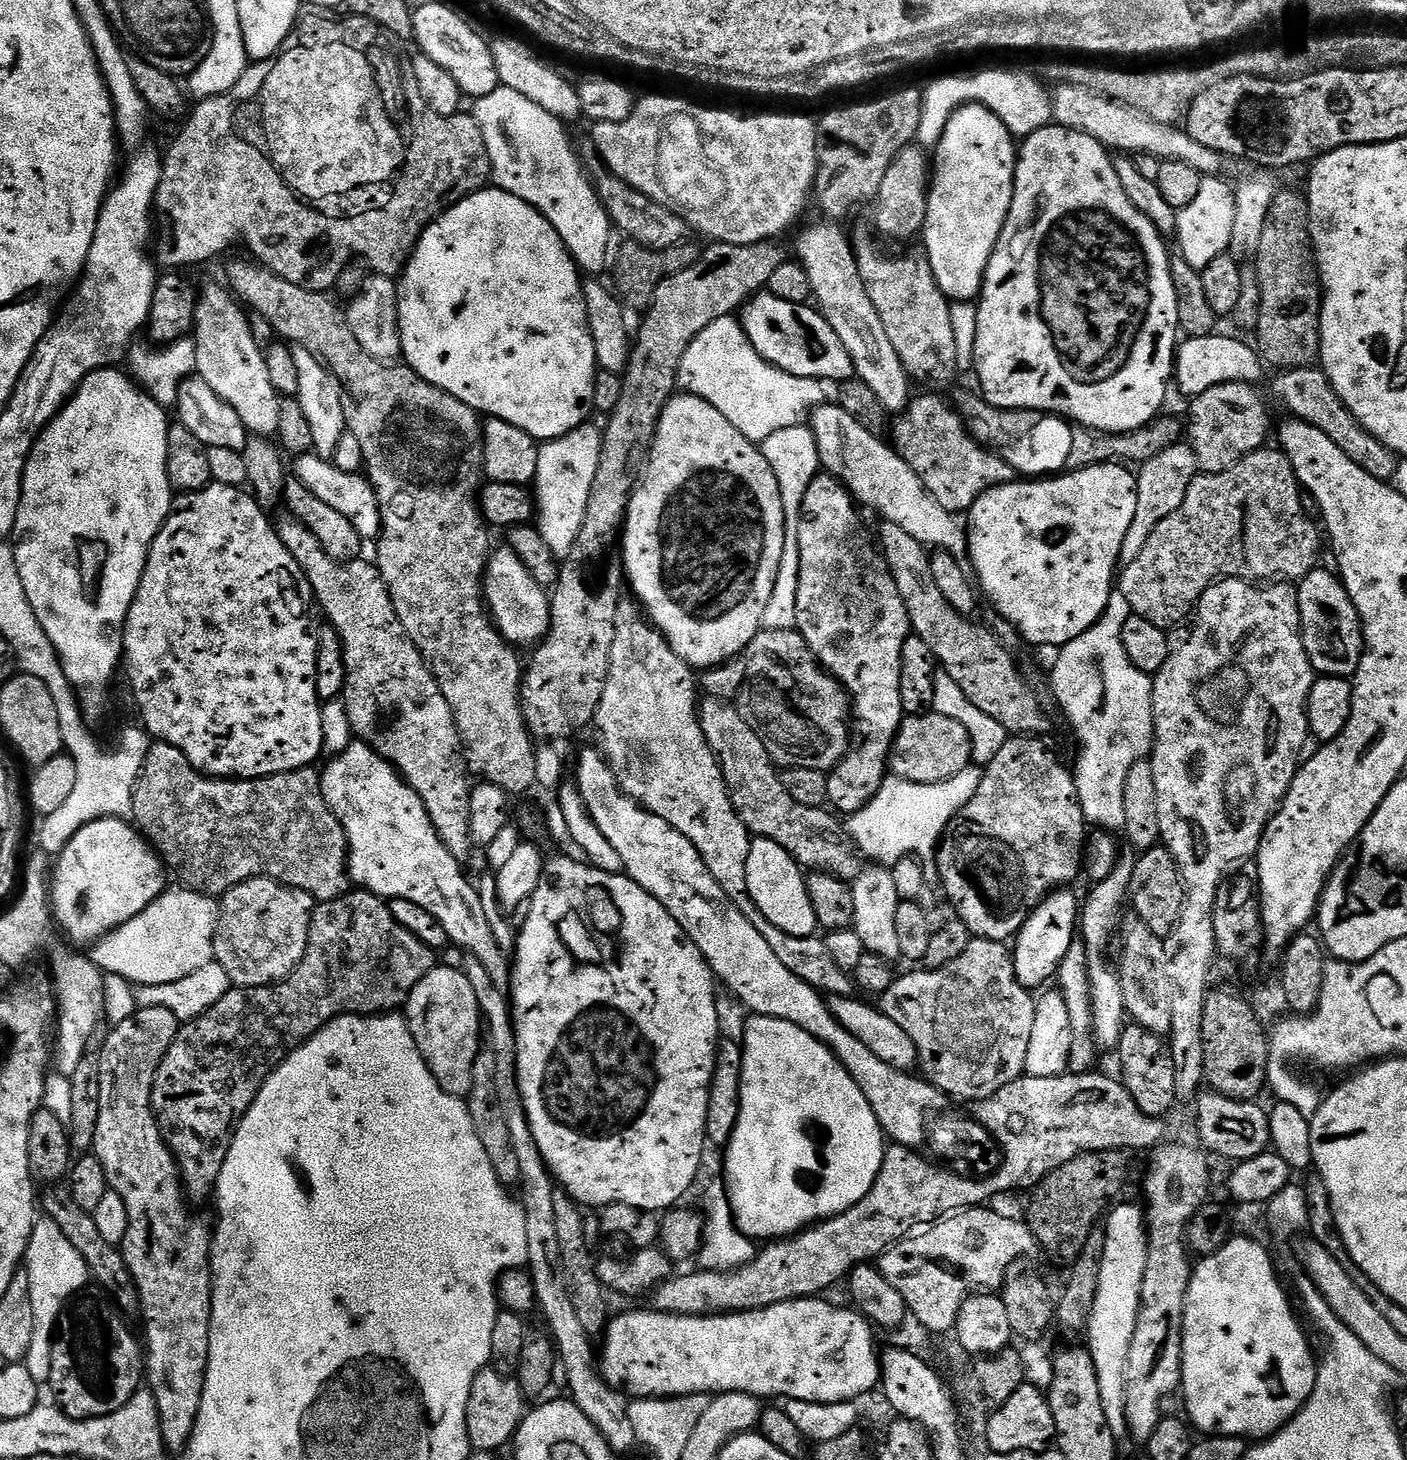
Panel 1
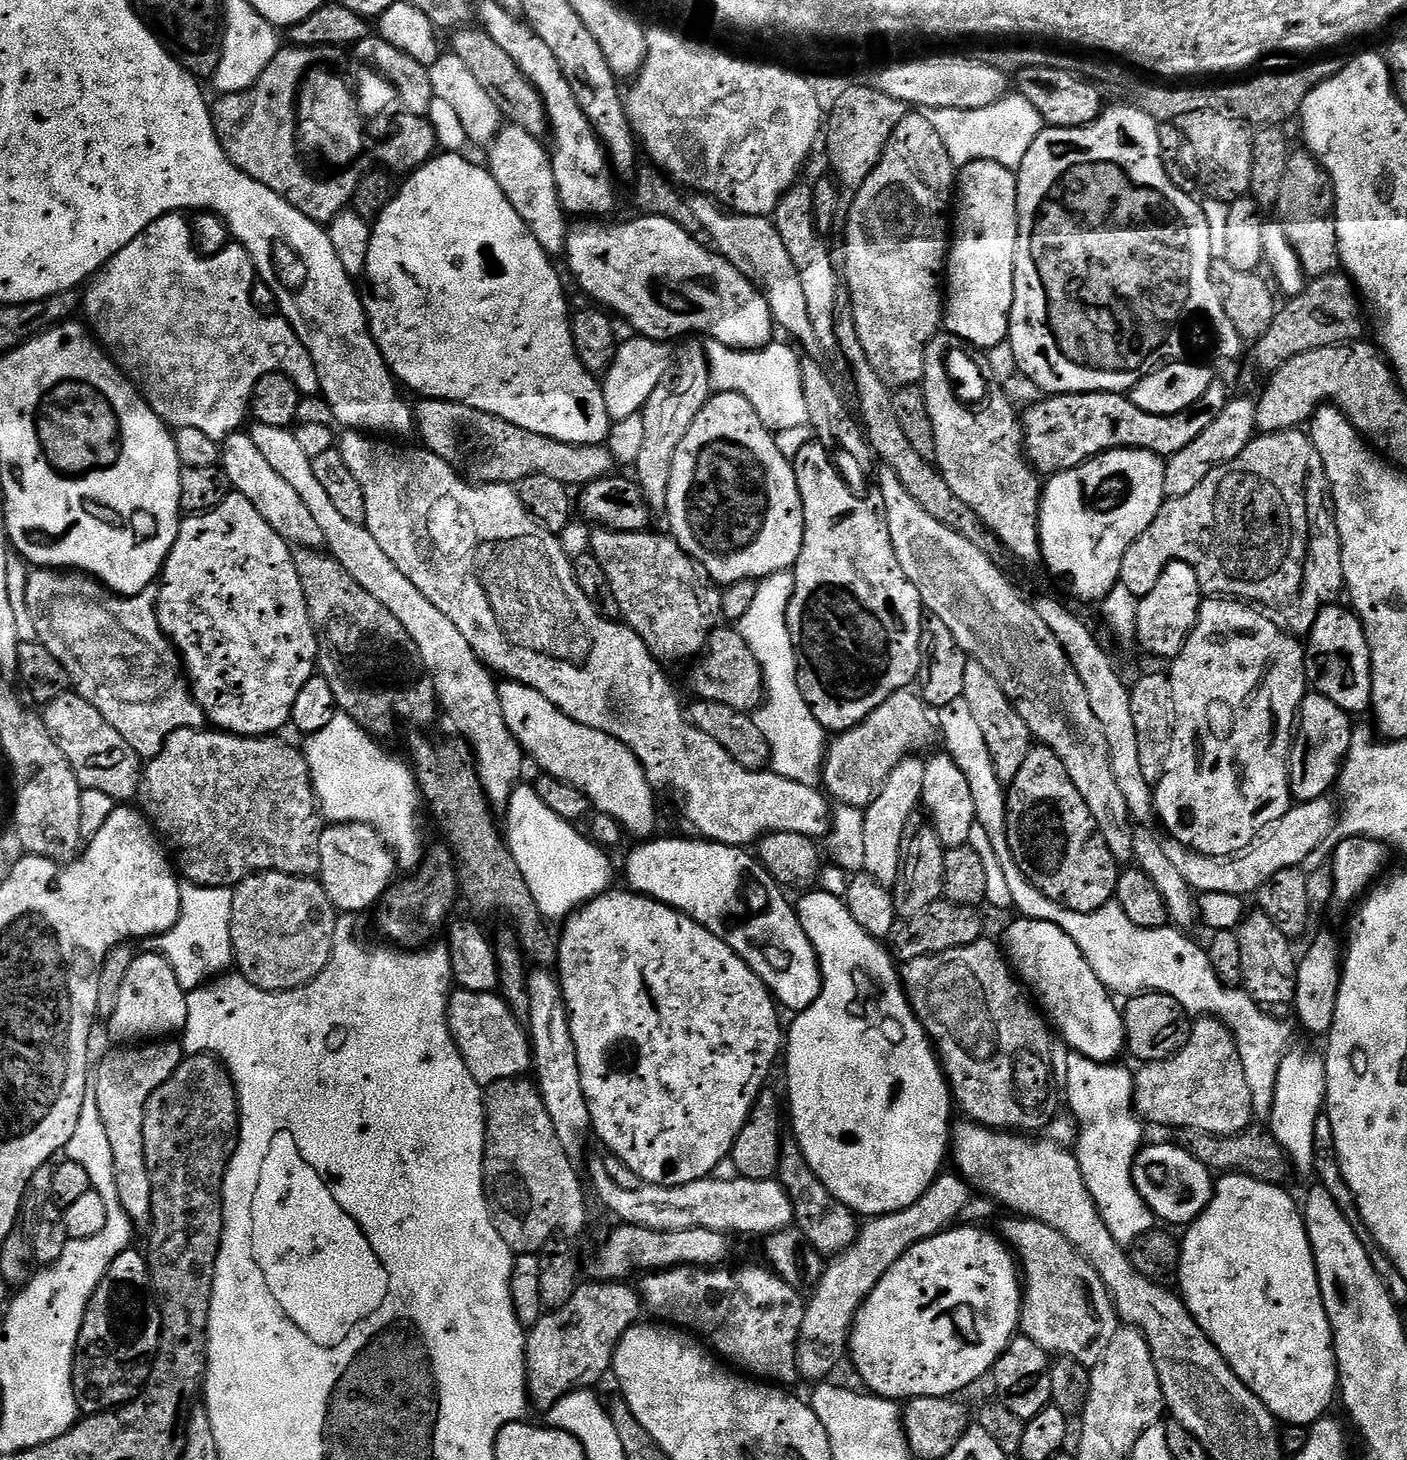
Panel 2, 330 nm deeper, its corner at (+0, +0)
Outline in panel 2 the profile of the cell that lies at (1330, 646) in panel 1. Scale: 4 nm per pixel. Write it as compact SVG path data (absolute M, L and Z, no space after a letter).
M1340 607L1323 608L1314 626L1308 631L1307 647L1304 649L1304 672L1309 678L1314 677L1315 687L1320 690L1336 688L1340 680L1348 676L1349 692L1335 693L1334 699L1345 712L1357 714L1356 712L1362 711L1363 708L1367 709L1372 702L1372 659L1359 616L1347 607Z

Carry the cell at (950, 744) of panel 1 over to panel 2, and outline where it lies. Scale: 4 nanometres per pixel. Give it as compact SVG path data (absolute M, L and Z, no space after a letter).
M905 690L896 692L890 698L886 698L886 702L882 702L882 706L878 706L878 710L874 710L865 718L858 726L854 726L848 732L839 733L835 737L836 740L827 745L826 755L824 758L824 766L822 769L822 784L828 787L827 795L833 801L840 804L849 804L852 808L861 810L868 807L876 798L876 793L884 786L884 781L888 779L890 773L905 760L905 758L915 750L915 748L924 748L931 738L932 732L934 736L934 720L930 717L929 709L923 700L915 691Z

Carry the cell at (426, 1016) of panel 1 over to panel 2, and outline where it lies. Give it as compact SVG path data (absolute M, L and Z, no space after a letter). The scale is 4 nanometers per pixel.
M456 990L448 997L448 1029L474 1078L482 1086L500 1080L515 1080L529 1075L532 1045L525 1025L508 1009L508 1003L496 992Z

